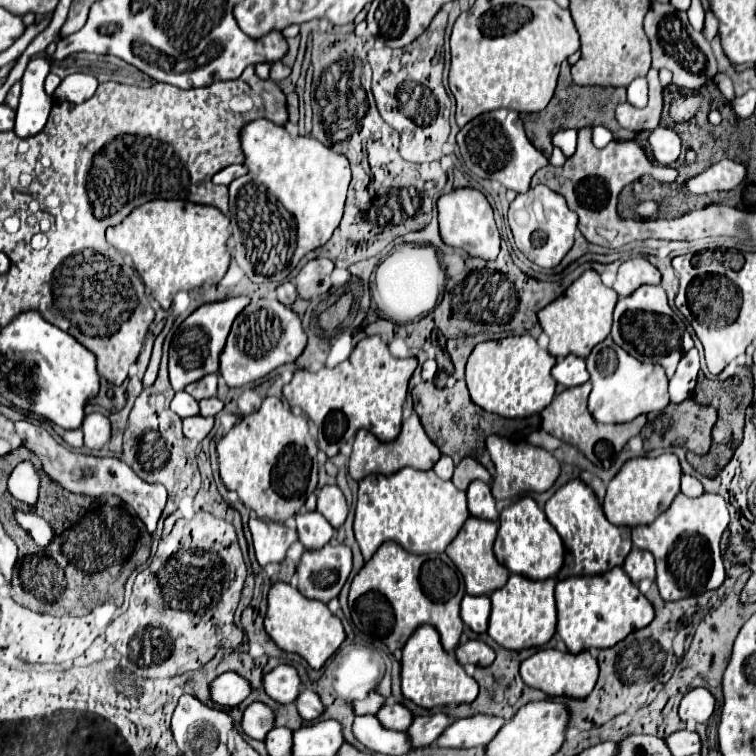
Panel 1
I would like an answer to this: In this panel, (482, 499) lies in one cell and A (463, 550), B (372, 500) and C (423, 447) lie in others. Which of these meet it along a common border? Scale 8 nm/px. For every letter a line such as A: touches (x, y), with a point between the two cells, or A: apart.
A: touches (484, 519)
B: touches (467, 504)
C: apart

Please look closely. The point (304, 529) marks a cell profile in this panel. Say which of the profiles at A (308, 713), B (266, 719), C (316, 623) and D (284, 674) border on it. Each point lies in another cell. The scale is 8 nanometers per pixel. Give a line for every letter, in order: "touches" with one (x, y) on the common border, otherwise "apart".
A: apart
B: apart
C: apart
D: apart

